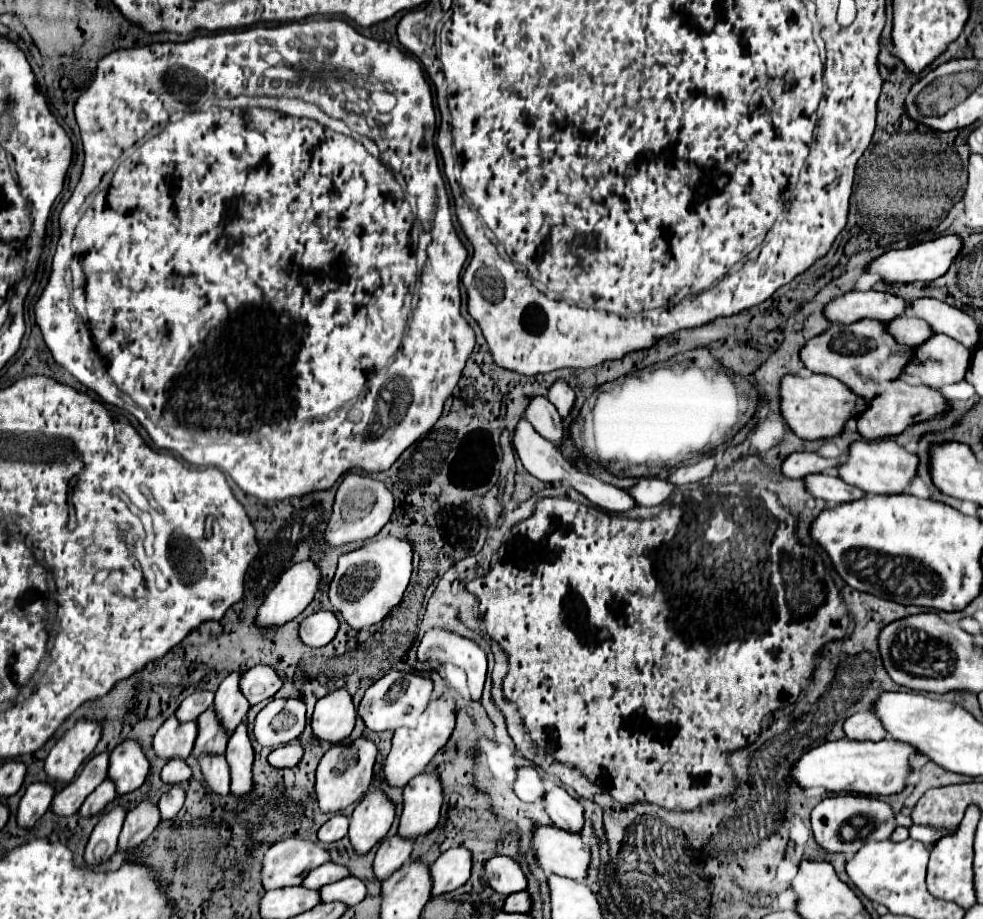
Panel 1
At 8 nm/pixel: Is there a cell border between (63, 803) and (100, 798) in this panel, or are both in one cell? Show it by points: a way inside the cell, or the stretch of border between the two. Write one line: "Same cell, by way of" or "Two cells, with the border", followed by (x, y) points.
Two cells, with the border (77, 815), (84, 800), (107, 779)

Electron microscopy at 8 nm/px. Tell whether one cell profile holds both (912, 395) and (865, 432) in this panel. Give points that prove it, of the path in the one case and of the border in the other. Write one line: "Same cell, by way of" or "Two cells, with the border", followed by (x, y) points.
Same cell, by way of (891, 406)

